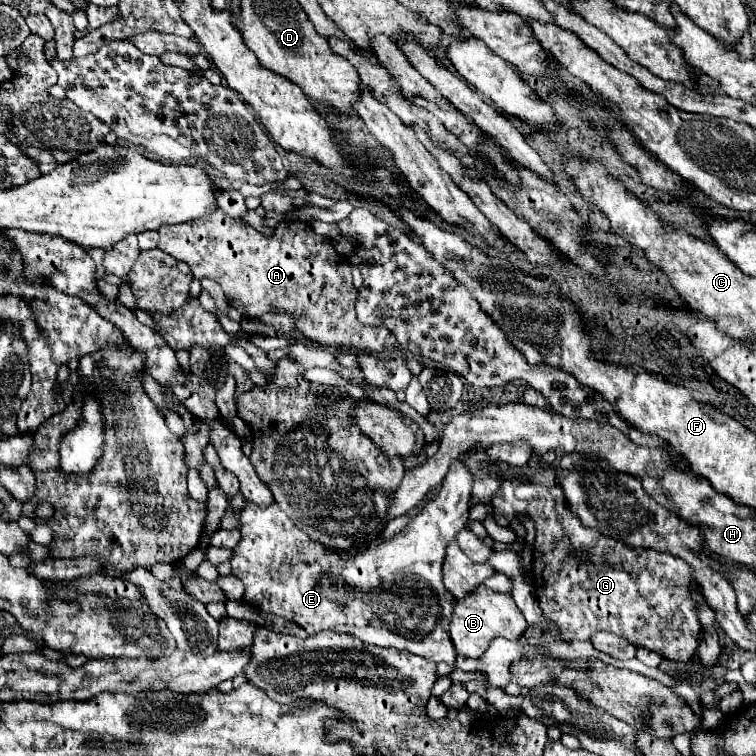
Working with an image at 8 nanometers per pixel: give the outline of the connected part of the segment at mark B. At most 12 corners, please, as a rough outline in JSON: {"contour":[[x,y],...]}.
{"contour":[[479,586],[455,600],[451,640],[481,658],[497,638],[519,638],[527,622],[511,594]]}

